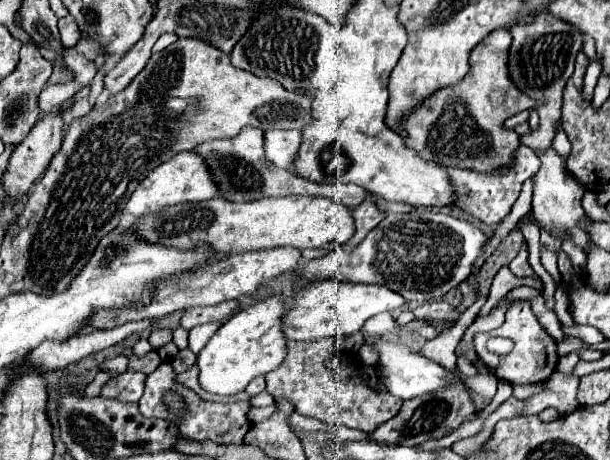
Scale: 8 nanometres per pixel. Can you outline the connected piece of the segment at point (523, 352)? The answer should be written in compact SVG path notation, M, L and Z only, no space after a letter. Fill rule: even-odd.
M515 301L515 305L507 311L507 319L505 323L489 333L477 333L475 335L475 349L477 355L483 359L485 367L497 377L503 379L507 383L541 383L545 381L557 365L557 345L555 341L547 335L547 331L543 331L543 327L539 325L537 317L531 311L531 305L527 301ZM489 337L507 337L513 341L513 351L505 353L505 355L497 355L497 353L485 353L485 343Z

